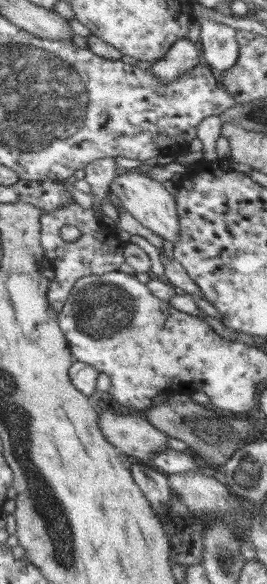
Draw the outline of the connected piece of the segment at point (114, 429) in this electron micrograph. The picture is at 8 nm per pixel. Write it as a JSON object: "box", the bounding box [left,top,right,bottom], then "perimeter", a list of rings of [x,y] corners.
{"box":[97,409,168,464],"perimeter":[[[110,409],[102,410],[97,418],[97,424],[101,428],[106,440],[116,448],[122,449],[122,456],[134,456],[149,464],[151,458],[162,449],[167,449],[168,436],[150,424],[141,413],[127,412],[124,415],[116,415]]]}

